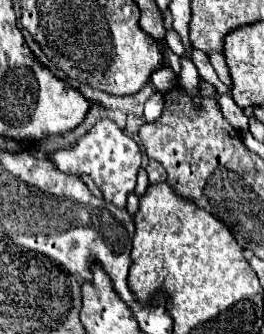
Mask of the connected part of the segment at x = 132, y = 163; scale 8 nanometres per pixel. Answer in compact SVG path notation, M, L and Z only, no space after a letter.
M103 119L85 137L81 137L75 143L75 147L63 149L63 151L55 151L51 161L63 173L89 175L93 179L93 183L101 189L103 199L107 203L113 203L117 207L125 207L127 205L127 195L135 189L137 171L141 167L141 149L113 121Z

